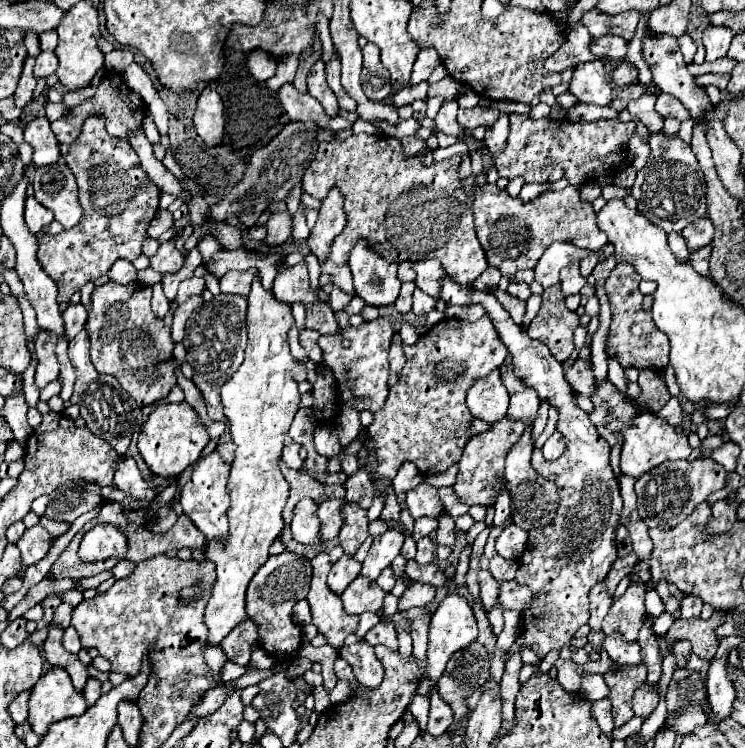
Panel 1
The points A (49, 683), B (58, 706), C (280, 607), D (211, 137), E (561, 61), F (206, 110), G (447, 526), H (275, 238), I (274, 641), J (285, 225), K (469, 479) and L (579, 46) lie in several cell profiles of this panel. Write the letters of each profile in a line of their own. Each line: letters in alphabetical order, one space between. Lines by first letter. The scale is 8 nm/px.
A B
C I
D F
E L
G
H J
K

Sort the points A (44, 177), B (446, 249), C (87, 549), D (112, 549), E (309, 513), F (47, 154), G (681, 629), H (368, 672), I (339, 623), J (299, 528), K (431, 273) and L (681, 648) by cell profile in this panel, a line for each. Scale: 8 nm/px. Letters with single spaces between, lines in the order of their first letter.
A
B
C D
E J
F
G
H
I
K
L

